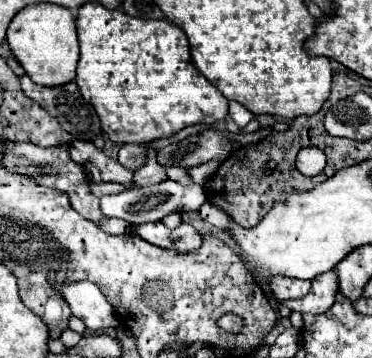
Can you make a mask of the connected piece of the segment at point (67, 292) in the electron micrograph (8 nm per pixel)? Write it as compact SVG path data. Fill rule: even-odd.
M73 281L73 283L55 283L59 295L69 303L71 313L79 317L87 329L105 331L109 327L117 327L115 309L105 301L105 295L91 281Z

